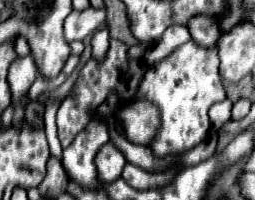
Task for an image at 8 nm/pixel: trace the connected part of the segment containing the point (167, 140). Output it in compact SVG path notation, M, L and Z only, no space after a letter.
M187 41L185 45L177 47L169 57L151 65L143 83L139 85L139 97L151 99L161 111L161 127L155 143L155 155L181 155L189 151L203 139L207 139L209 131L209 117L207 111L213 103L225 99L225 89L219 79L219 57L217 47L203 49L195 41Z

